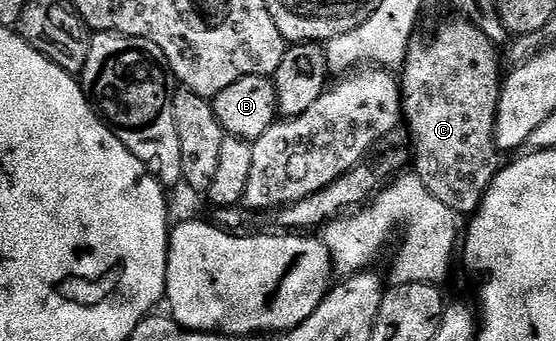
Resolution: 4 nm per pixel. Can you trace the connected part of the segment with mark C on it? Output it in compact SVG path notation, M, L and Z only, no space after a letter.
M453 16L450 22L443 23L434 34L421 35L421 32L414 33L413 39L409 41L409 51L405 57L405 64L399 70L403 122L406 127L409 125L409 134L417 141L417 166L415 166L415 172L421 177L423 184L427 184L427 192L431 192L431 196L435 196L435 200L439 200L442 204L447 204L447 208L451 208L459 216L476 214L477 209L481 207L481 201L485 198L485 193L489 190L489 185L493 183L497 171L503 165L502 155L497 149L497 133L495 132L497 109L501 99L501 83L503 81L501 58L497 54L500 54L498 47L494 46L493 42L479 28L473 26L472 23L461 16Z

